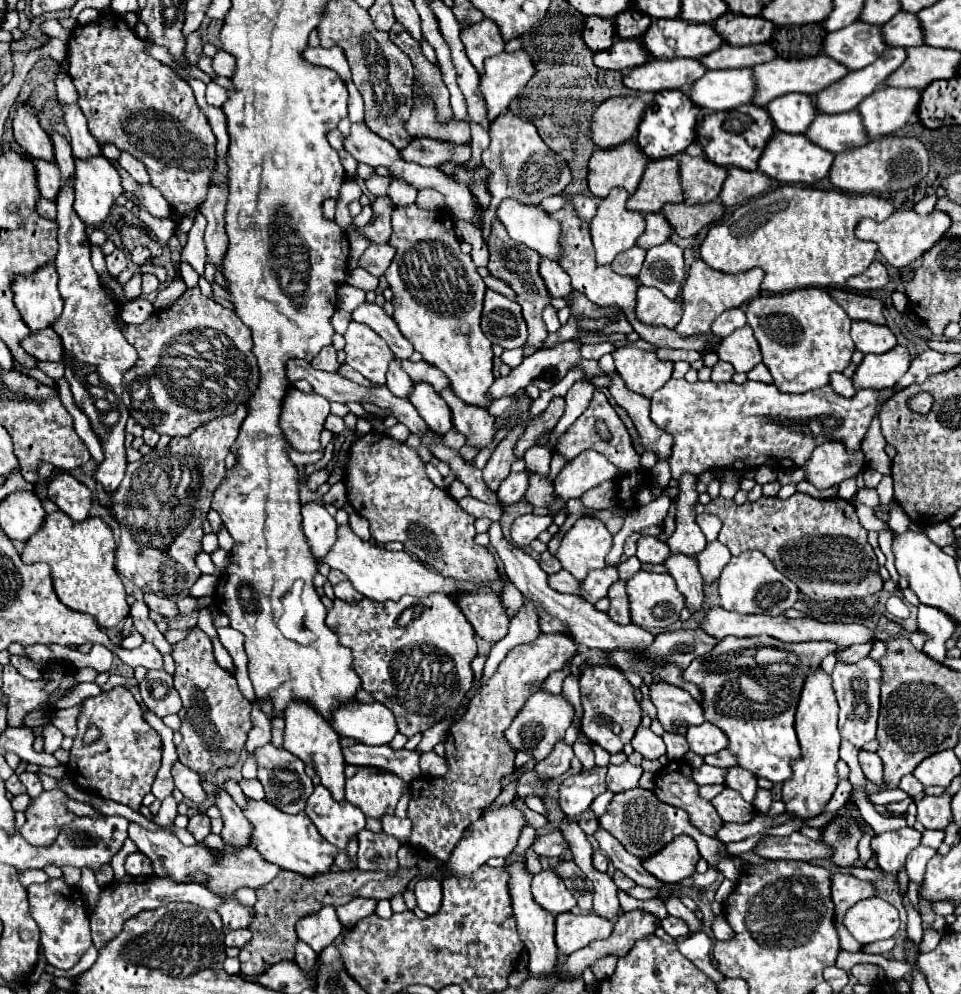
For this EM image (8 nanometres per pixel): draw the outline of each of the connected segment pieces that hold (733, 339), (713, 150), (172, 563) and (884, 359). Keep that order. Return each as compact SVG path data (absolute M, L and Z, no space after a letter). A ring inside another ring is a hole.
M748 325L736 329L732 335L722 339L720 359L732 363L736 373L748 373L762 361L758 341L754 341L754 335L750 333Z
M742 105L732 111L718 111L708 113L698 125L696 125L696 141L700 143L704 157L716 165L728 167L740 167L754 171L758 165L758 159L770 141L768 137L774 135L774 125L770 125L770 117L766 117L766 109L756 105Z
M238 405L232 415L218 417L200 425L194 433L186 437L172 437L168 447L144 455L140 461L128 463L126 477L118 491L112 495L112 511L116 513L116 521L122 529L122 539L116 549L116 569L118 573L126 575L134 585L142 587L148 585L154 593L164 595L170 601L178 601L188 597L190 587L200 577L200 569L196 567L194 559L202 551L202 523L206 513L210 511L214 489L220 485L222 477L226 475L224 459L230 453L230 445L238 437L238 429L246 417L246 407Z
M896 345L884 355L866 355L862 365L856 369L856 389L884 389L898 383L898 379L910 367L910 351L904 345Z

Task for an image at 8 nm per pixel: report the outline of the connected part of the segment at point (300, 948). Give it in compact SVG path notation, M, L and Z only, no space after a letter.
M298 941L294 951L296 951L296 961L298 961L298 965L302 965L302 969L312 969L314 967L316 953L312 951L310 945L306 945L304 941Z

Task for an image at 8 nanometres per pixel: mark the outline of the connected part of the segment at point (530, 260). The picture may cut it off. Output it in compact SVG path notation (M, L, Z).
M496 221L496 223L492 225L492 229L490 229L488 249L490 249L490 261L488 261L486 267L488 267L488 271L490 271L494 277L506 281L506 283L514 289L516 301L520 303L522 315L524 315L526 325L528 325L528 343L530 343L532 347L542 345L542 339L548 337L548 329L546 329L546 325L544 325L544 321L542 321L542 311L544 311L544 307L550 305L550 299L552 299L552 297L550 297L546 285L544 285L544 281L542 281L542 277L540 277L540 273L538 273L538 265L540 265L540 261L542 261L540 253L534 253L534 251L528 249L526 245L512 241L512 239L508 237L504 225L498 223L498 221Z

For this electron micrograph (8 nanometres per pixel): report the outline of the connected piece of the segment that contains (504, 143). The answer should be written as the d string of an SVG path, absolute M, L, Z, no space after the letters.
M508 111L490 123L490 139L490 147L482 153L482 165L490 171L488 191L492 195L490 207L484 213L484 225L490 227L498 219L496 209L502 199L514 199L522 205L538 205L544 197L560 195L572 181L566 161L548 149L530 121L522 121Z

